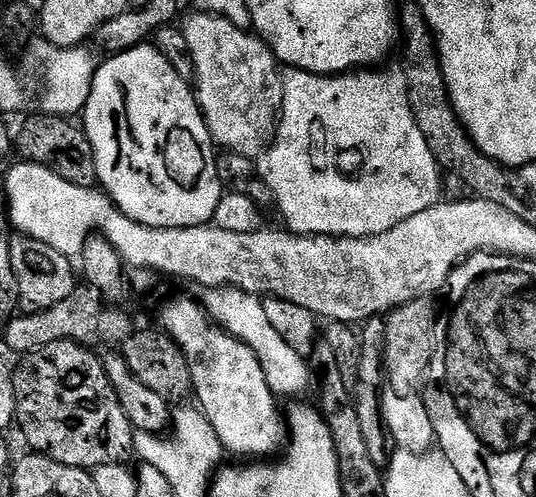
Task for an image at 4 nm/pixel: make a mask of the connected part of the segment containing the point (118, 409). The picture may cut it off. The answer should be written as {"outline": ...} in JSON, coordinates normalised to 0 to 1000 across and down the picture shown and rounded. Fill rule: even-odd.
{"outline":[[[108,686],[101,694],[90,694],[82,702],[71,704],[67,710],[54,712],[47,720],[49,726],[41,736],[32,736],[30,759],[34,785],[34,837],[32,845],[41,847],[41,871],[49,877],[49,887],[58,897],[54,899],[65,911],[84,911],[88,920],[104,924],[112,932],[119,932],[127,940],[142,940],[144,944],[157,944],[172,948],[179,940],[194,940],[201,932],[216,932],[218,936],[229,934],[237,926],[235,918],[244,918],[250,911],[250,853],[239,843],[239,835],[231,827],[231,819],[224,811],[224,803],[216,795],[216,787],[209,779],[209,771],[198,753],[198,738],[192,720],[181,718],[174,700],[162,698],[144,686]]]}

